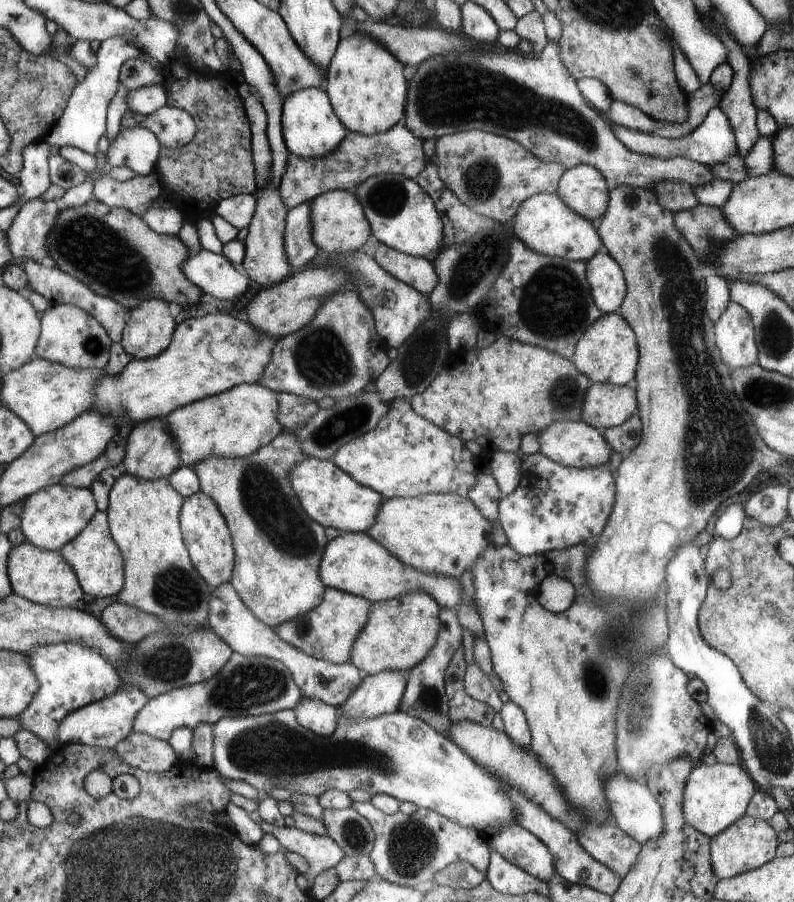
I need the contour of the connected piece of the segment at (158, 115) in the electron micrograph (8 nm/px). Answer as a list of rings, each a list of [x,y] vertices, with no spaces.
[[[170,105],[148,114],[136,114],[129,110],[124,115],[123,128],[144,127],[154,132],[162,147],[182,148],[190,144],[197,131],[195,120],[185,110]]]

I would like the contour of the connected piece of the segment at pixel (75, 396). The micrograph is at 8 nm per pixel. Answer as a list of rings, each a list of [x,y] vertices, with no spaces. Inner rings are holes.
[[[36,358],[3,375],[4,404],[19,414],[35,430],[36,436],[48,434],[70,424],[96,406],[96,388],[108,376],[100,368],[78,369]]]

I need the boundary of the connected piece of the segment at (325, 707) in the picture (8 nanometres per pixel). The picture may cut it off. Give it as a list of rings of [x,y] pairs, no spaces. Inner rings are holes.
[[[301,697],[295,707],[298,721],[312,733],[328,738],[335,733],[337,708],[314,698]]]

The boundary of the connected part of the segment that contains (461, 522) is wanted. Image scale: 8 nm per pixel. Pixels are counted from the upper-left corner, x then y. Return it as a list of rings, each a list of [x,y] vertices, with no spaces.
[[[430,493],[414,498],[385,499],[379,517],[366,534],[406,566],[426,574],[459,578],[493,543],[493,527],[472,500],[456,494]]]

